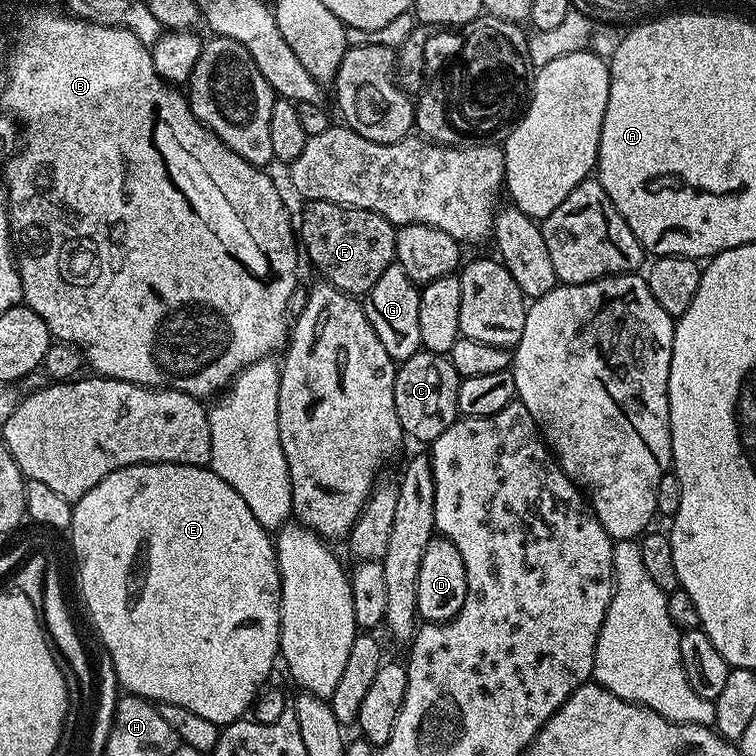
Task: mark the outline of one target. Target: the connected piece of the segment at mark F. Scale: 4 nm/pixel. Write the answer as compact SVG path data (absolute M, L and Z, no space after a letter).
M310 200L303 205L304 213L298 216L298 240L302 252L321 272L323 279L350 296L363 297L382 270L396 259L396 228L376 212L361 208L344 208L334 202Z

